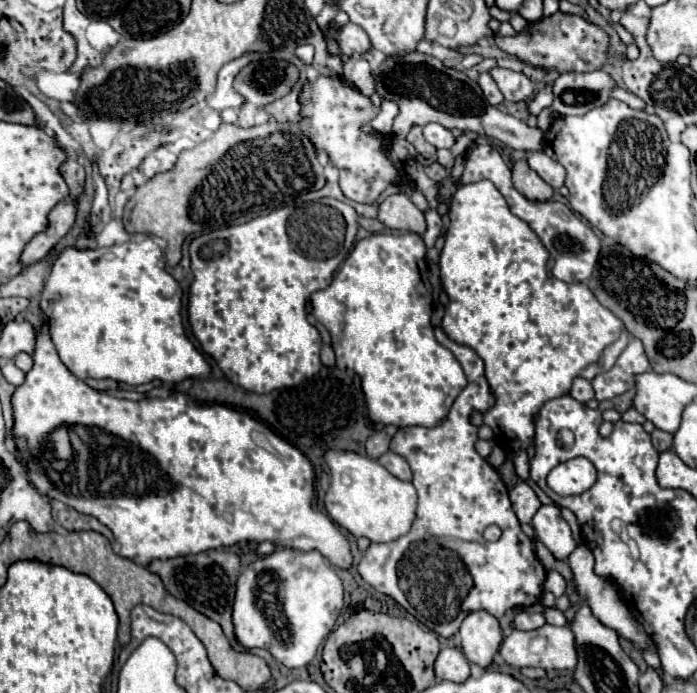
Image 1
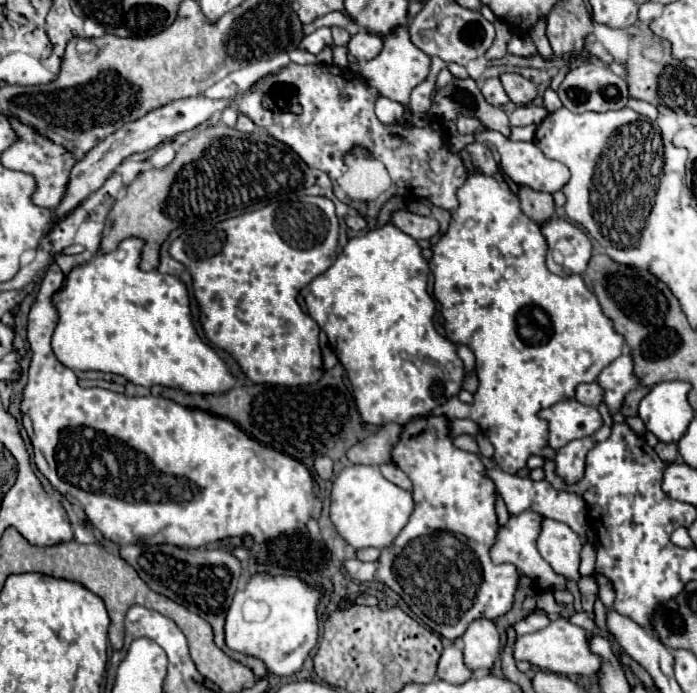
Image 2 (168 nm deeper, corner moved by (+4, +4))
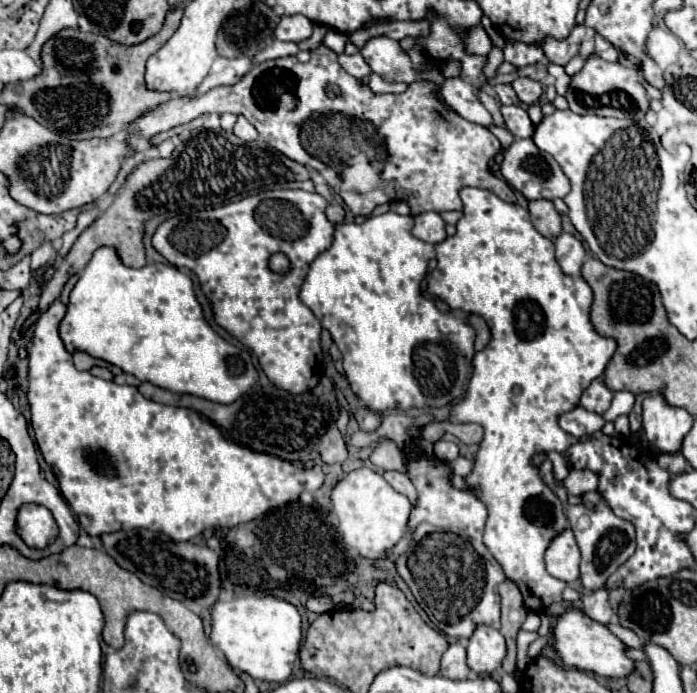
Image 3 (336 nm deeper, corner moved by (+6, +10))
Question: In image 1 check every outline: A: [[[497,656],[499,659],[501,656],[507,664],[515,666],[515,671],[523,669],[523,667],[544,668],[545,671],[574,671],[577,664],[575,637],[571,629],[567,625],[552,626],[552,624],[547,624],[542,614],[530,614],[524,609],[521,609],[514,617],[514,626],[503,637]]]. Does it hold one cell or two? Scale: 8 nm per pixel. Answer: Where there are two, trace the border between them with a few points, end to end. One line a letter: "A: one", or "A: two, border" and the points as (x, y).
A: two, border (544, 623), (528, 630), (513, 627)

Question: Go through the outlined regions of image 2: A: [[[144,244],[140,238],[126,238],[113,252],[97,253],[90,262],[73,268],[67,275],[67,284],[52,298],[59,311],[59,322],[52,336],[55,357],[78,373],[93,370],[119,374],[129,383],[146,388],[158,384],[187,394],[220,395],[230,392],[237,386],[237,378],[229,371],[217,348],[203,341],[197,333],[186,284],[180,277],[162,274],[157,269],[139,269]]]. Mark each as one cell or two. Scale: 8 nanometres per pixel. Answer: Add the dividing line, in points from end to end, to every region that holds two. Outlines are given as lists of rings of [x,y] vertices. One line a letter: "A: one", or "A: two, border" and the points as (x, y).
A: one

